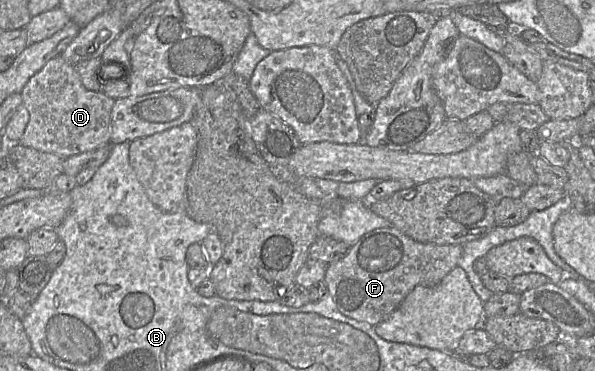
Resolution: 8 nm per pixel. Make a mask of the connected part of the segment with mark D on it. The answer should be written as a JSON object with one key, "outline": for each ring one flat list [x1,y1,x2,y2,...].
{"outline":[[62,56,49,60,22,89,29,122,18,143,68,158,110,143,111,112,115,99,85,88,75,65]]}

